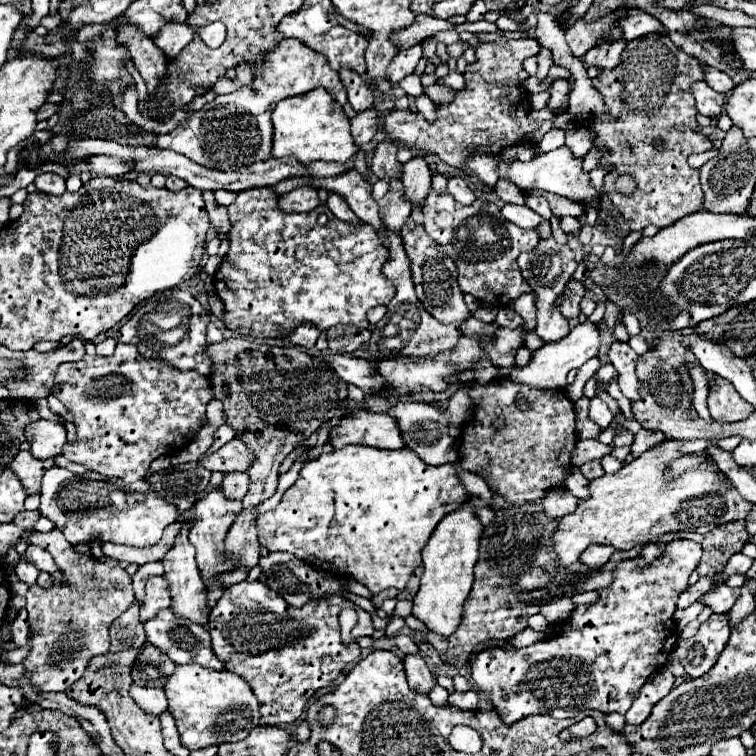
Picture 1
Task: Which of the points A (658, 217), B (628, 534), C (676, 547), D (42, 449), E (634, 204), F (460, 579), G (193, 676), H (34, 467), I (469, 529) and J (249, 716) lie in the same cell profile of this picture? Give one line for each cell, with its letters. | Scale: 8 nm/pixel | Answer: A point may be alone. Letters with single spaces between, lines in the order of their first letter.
A E
B
C
D
F I
G J
H

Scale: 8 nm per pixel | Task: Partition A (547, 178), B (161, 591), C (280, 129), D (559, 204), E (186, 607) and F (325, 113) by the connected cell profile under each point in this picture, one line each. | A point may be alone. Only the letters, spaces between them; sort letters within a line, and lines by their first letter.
A
B
C F
D
E

